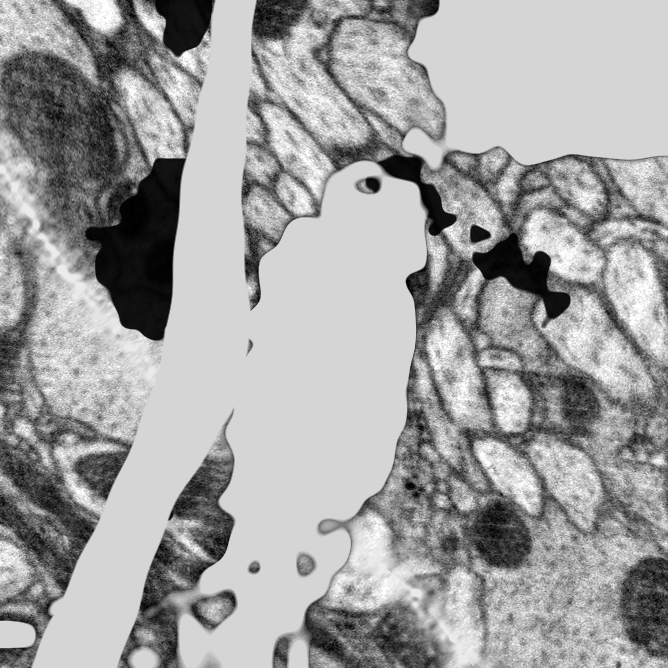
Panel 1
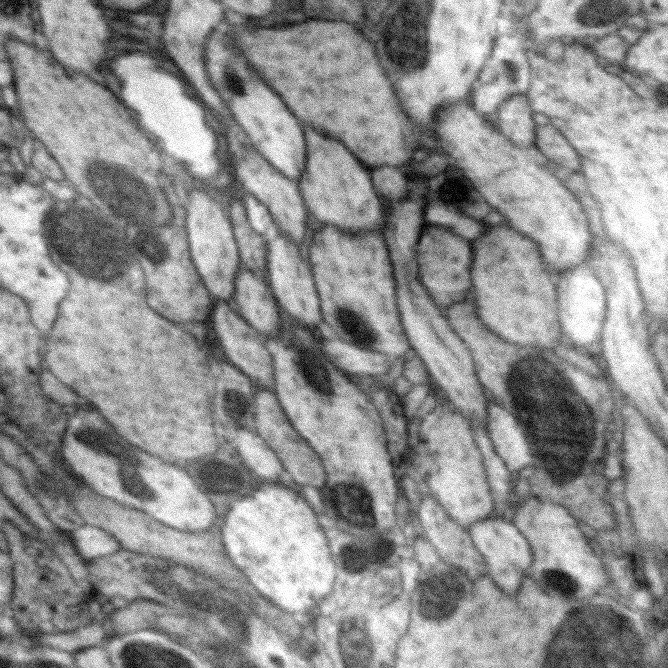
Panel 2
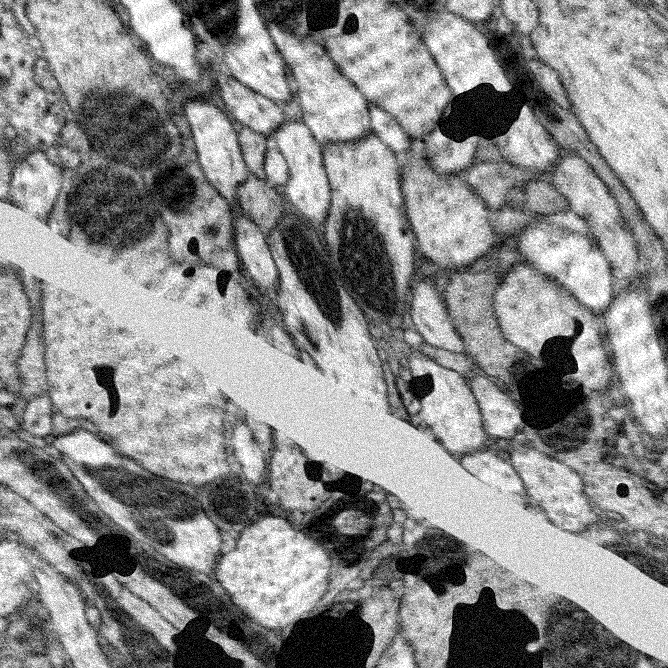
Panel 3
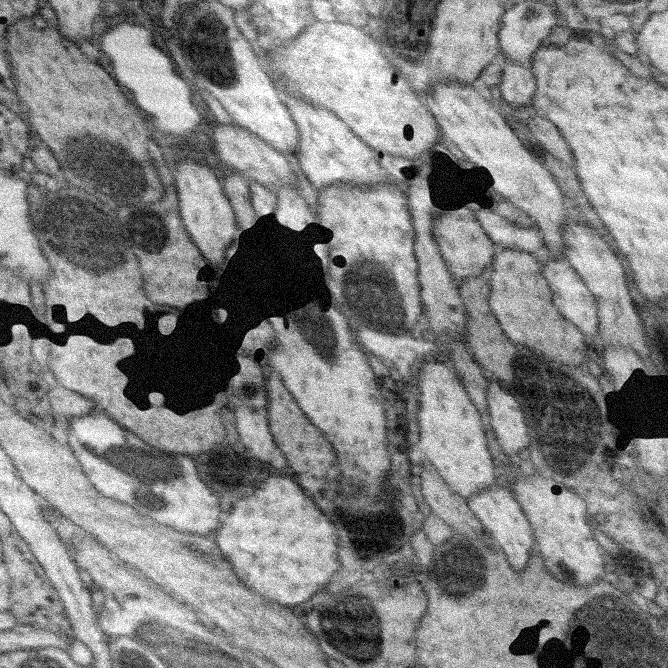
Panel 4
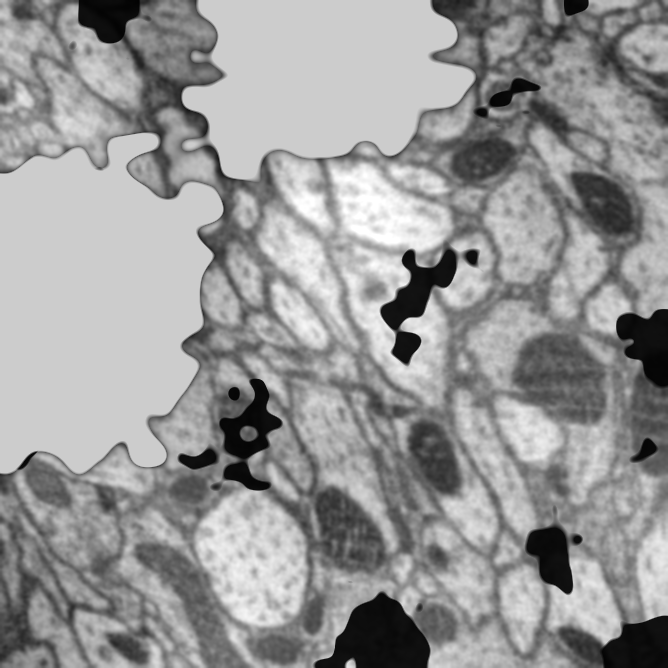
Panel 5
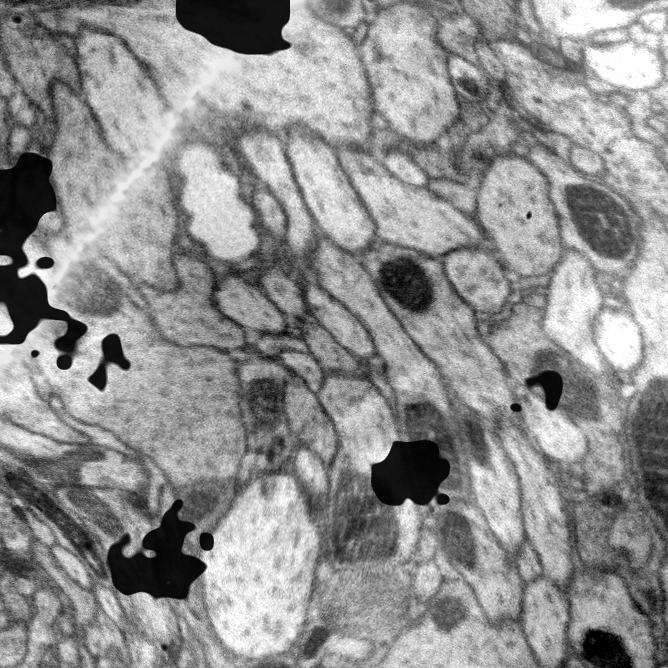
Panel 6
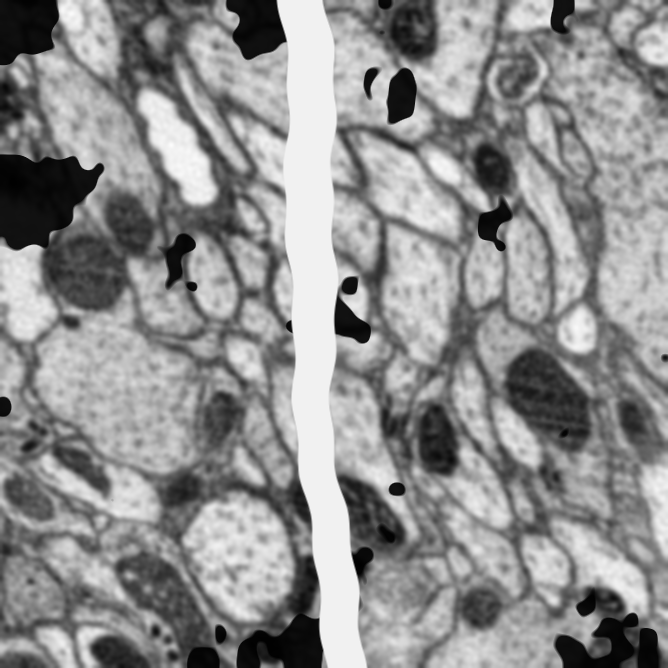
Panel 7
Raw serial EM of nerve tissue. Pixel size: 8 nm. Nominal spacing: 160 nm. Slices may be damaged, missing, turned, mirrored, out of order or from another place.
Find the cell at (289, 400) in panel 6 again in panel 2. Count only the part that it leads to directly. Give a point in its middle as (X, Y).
(301, 460)

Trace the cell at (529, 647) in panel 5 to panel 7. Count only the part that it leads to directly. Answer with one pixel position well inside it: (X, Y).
(550, 569)

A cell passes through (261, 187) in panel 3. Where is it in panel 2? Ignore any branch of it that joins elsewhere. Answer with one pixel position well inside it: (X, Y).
(252, 299)

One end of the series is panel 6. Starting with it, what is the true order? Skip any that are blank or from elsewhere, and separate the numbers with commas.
6, 5, 7, 2, 4, 3, 1

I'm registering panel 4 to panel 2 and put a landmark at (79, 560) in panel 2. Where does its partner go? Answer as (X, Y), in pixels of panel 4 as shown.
(68, 557)

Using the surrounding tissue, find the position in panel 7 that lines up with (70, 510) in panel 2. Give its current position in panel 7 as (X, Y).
(54, 515)

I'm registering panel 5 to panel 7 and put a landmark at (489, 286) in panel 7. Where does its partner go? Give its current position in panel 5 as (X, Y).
(471, 275)

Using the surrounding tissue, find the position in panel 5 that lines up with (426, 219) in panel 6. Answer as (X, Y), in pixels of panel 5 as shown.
(418, 222)

